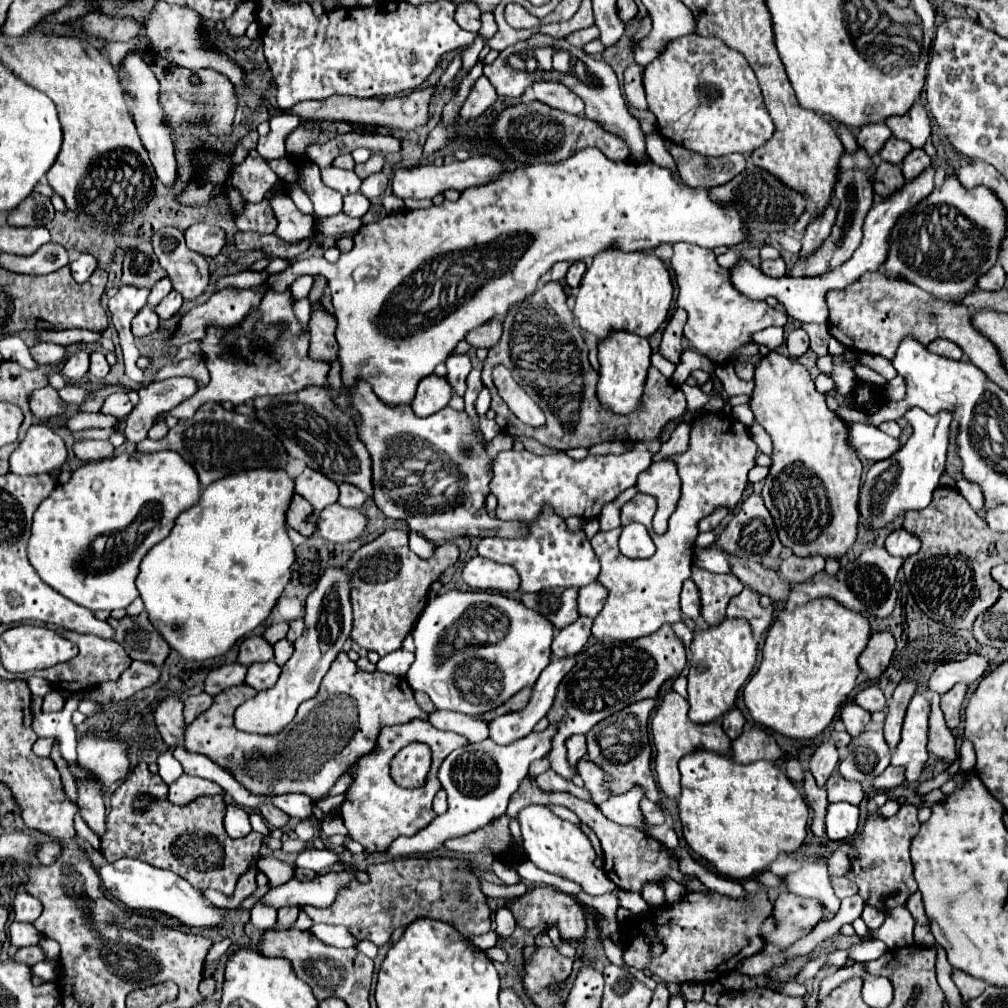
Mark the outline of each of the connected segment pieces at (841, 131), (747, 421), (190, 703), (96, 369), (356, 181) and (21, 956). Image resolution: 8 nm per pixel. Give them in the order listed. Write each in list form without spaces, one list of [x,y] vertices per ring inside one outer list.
[[[840,125],[838,128],[838,135],[844,148],[849,153],[855,153],[857,149],[857,142],[850,129],[844,125]]]
[[[738,405],[738,407],[734,407],[734,417],[736,417],[740,423],[744,423],[746,427],[752,427],[752,423],[754,423],[754,415],[752,415],[752,411],[750,411],[748,405]]]
[[[201,693],[194,696],[189,696],[184,701],[183,714],[185,717],[186,725],[190,724],[196,717],[204,712],[213,703],[213,697],[207,693]]]
[[[94,351],[94,353],[90,355],[90,359],[92,359],[92,363],[90,363],[90,373],[92,373],[94,377],[106,377],[108,371],[110,371],[110,365],[108,365],[104,353]]]
[[[336,167],[322,169],[322,181],[324,181],[324,185],[340,191],[342,195],[356,193],[362,183],[354,171],[344,171],[344,169],[336,169]]]
[[[34,945],[34,947],[22,947],[18,949],[18,953],[14,955],[14,961],[22,961],[22,963],[28,963],[28,965],[36,965],[40,961],[46,959],[46,953],[42,951],[40,945]]]

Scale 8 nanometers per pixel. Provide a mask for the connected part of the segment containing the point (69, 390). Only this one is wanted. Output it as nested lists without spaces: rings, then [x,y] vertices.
[[[66,385],[66,387],[60,389],[58,393],[60,393],[60,399],[64,399],[64,403],[76,403],[76,405],[82,403],[82,401],[86,399],[86,395],[88,395],[86,389],[76,387],[76,385]]]

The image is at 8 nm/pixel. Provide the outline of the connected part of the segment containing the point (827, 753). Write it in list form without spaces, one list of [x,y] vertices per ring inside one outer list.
[[[826,741],[814,751],[814,755],[810,759],[810,771],[812,771],[812,775],[820,787],[826,785],[836,763],[838,763],[838,749],[834,743]]]

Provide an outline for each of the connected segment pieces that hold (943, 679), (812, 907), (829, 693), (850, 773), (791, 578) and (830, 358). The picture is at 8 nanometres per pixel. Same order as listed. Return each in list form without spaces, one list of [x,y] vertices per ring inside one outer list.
[[[970,655],[964,661],[950,661],[950,663],[942,663],[934,675],[928,681],[928,689],[936,691],[940,695],[944,695],[946,691],[950,691],[956,683],[974,683],[980,677],[986,675],[990,667],[990,659],[980,657],[980,655]]]
[[[780,893],[772,909],[776,929],[766,935],[764,941],[780,949],[788,949],[822,921],[822,909],[824,907],[818,899]]]
[[[826,597],[812,599],[794,611],[780,609],[766,635],[760,667],[744,687],[744,703],[752,719],[792,739],[814,739],[820,735],[856,687],[860,669],[870,679],[878,679],[888,667],[896,649],[892,631],[870,635],[870,623],[862,613]]]
[[[866,729],[848,745],[848,757],[840,763],[840,773],[846,779],[868,783],[890,765],[890,749],[882,731]]]
[[[790,555],[788,559],[782,561],[778,573],[788,583],[802,583],[802,581],[810,579],[812,575],[820,573],[822,569],[824,569],[822,555],[810,555],[810,557]]]
[[[828,353],[827,355],[818,358],[817,367],[823,374],[830,376],[832,365],[834,365],[834,363],[840,363],[840,361],[844,361],[844,358],[841,355],[831,355]]]

